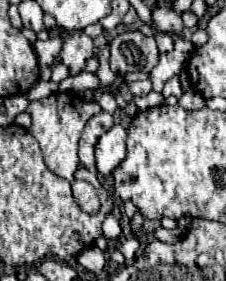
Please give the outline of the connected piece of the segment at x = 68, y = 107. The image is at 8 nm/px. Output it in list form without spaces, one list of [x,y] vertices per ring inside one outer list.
[[[64,92],[50,94],[48,98],[38,100],[38,102],[30,102],[30,106],[28,106],[28,114],[32,116],[30,134],[40,144],[44,160],[46,160],[46,166],[54,174],[58,174],[58,176],[62,176],[66,180],[74,178],[74,172],[78,168],[76,150],[78,150],[78,138],[82,134],[82,126],[98,110],[100,110],[100,106],[96,102],[88,102],[88,100],[80,98],[78,94],[64,94]]]

